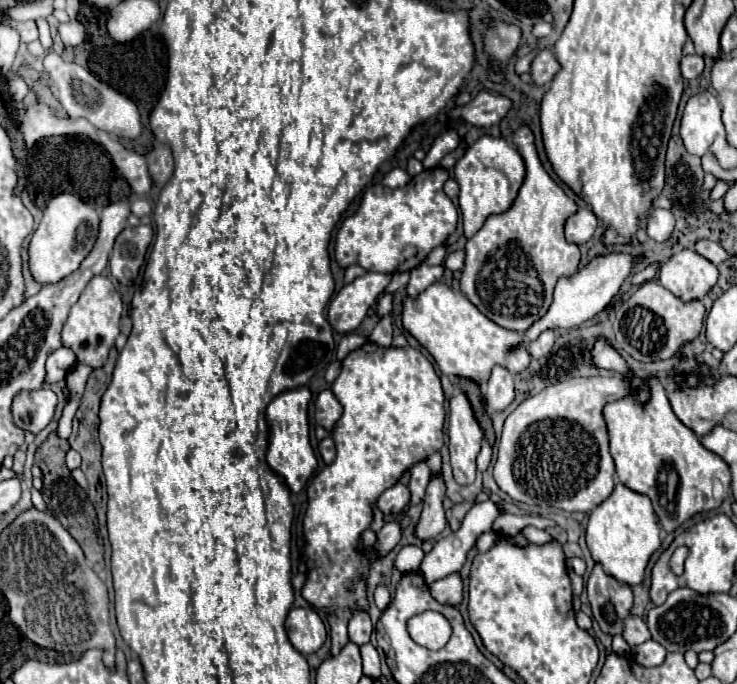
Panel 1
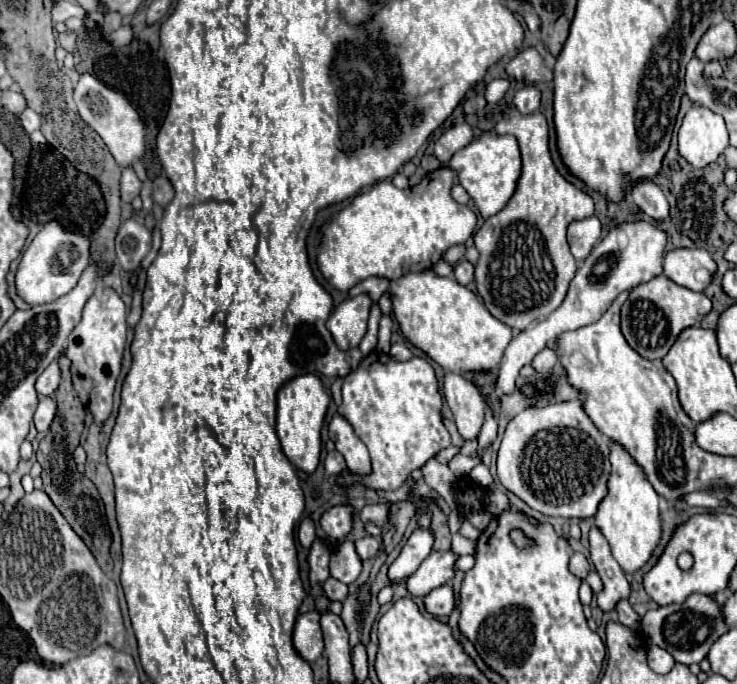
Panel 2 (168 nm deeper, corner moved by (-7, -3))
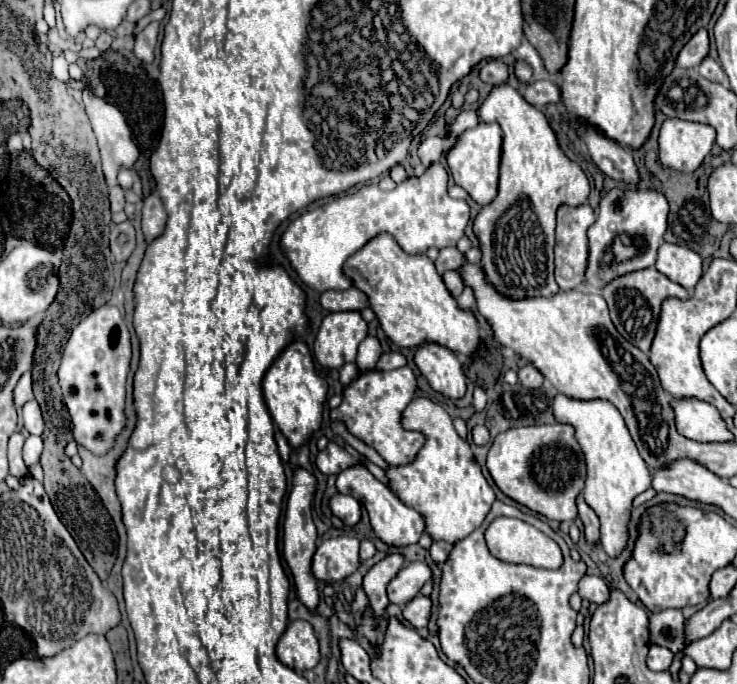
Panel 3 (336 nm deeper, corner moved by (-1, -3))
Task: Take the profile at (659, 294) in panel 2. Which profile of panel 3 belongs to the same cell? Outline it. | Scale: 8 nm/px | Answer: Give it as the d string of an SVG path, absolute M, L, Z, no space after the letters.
M648 267L648 269L642 269L642 271L634 271L634 273L628 273L628 275L622 275L622 277L614 279L614 281L610 281L602 289L602 295L608 301L610 317L612 317L612 323L616 325L618 333L626 341L630 341L632 345L636 345L638 349L642 349L644 353L650 351L650 343L652 343L654 331L658 327L662 303L666 299L670 299L670 297L676 297L676 299L688 299L690 297L688 291L682 285L670 281L656 267Z

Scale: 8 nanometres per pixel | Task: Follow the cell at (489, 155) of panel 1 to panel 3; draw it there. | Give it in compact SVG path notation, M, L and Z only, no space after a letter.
M478 123L474 129L468 129L460 135L458 143L448 151L446 163L450 173L462 189L480 205L486 207L498 195L498 171L502 161L502 129L496 123Z

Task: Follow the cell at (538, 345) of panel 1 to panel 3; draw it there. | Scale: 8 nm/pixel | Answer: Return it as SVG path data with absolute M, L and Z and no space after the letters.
M530 363L518 369L518 377L520 377L520 383L528 389L542 387L542 383L544 383L544 375L536 367L530 367Z

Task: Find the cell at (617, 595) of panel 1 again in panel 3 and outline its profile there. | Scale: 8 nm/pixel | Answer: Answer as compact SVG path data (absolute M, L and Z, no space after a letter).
M578 497L578 511L580 511L580 519L584 523L584 537L590 545L598 545L600 543L600 521L598 515L586 505L586 501L582 497Z

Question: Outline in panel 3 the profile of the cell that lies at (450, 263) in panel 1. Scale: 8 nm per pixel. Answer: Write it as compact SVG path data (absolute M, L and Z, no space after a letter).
M446 271L446 273L442 275L442 279L444 279L448 291L450 291L454 297L458 297L458 295L462 293L464 281L462 281L462 275L460 275L458 271Z

